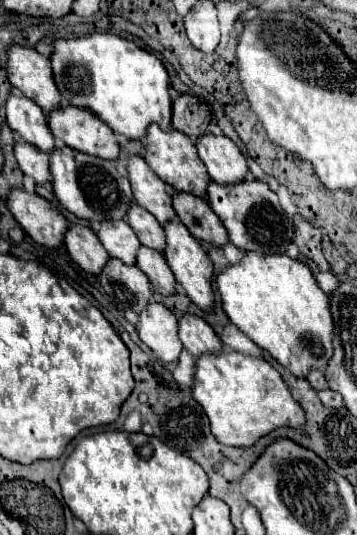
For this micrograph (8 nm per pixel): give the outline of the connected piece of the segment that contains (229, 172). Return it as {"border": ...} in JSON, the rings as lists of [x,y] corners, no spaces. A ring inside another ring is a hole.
{"border":[[[202,135],[196,139],[196,151],[208,169],[212,181],[228,185],[244,181],[248,173],[242,151],[226,135]]]}

